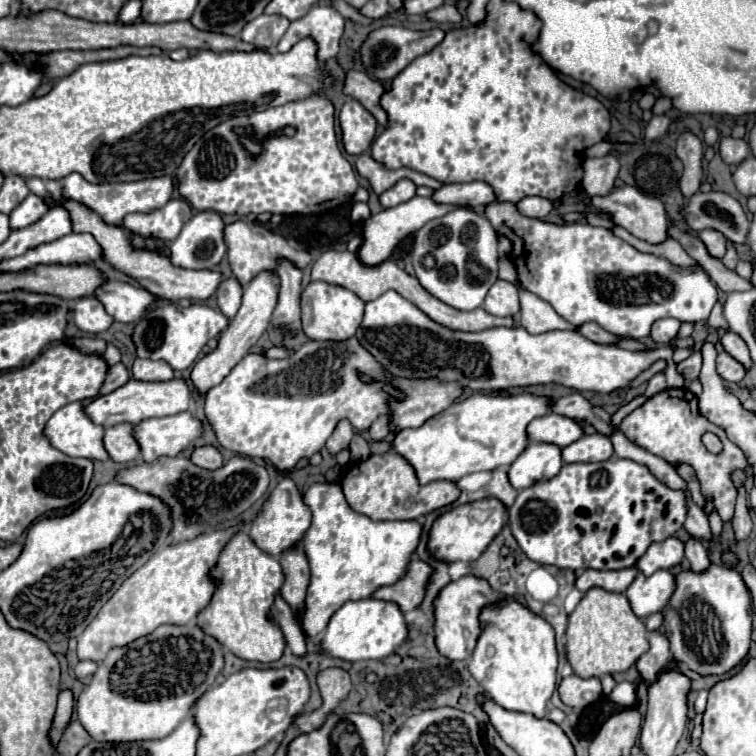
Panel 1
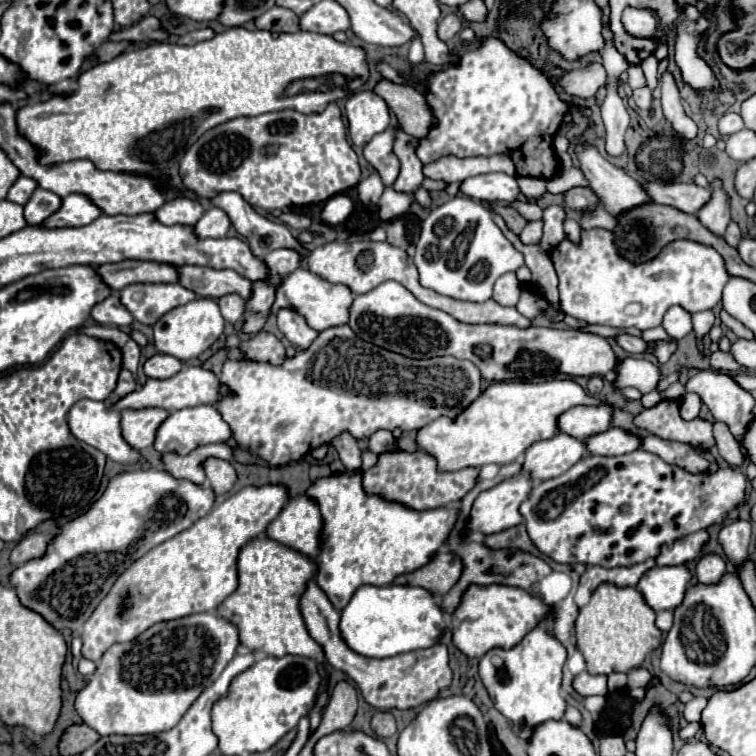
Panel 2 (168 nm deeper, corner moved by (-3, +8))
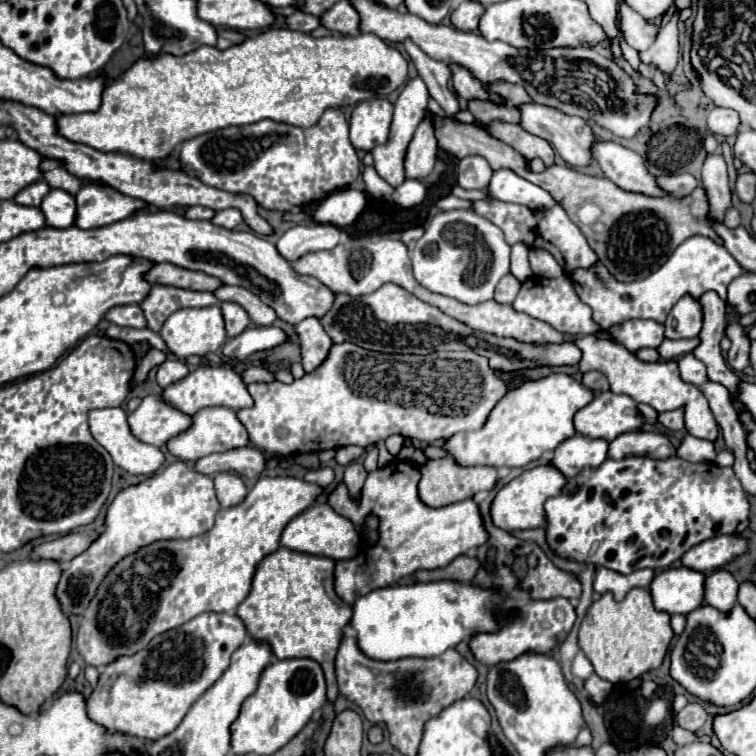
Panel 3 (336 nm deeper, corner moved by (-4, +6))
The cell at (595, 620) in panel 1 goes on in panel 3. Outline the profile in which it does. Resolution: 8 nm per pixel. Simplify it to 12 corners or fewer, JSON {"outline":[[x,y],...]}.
{"outline":[[647,588],[603,594],[579,628],[599,678],[659,668],[671,616]]}

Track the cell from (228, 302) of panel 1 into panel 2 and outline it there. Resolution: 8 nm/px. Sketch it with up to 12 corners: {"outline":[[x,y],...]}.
{"outline":[[240,294],[218,298],[218,306],[228,322],[238,322],[244,314]]}

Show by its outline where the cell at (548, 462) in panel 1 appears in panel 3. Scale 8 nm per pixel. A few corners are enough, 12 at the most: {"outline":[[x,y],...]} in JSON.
{"outline":[[573,436],[553,452],[567,478],[607,460],[609,442]]}

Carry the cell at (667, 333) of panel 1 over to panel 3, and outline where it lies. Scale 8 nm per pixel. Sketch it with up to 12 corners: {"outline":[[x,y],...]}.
{"outline":[[685,294],[669,312],[665,338],[695,338],[701,302]]}

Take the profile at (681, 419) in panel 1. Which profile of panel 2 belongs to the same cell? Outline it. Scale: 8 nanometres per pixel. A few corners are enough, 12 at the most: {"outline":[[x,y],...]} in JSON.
{"outline":[[660,400],[634,416],[636,428],[708,452],[712,422],[684,420],[682,400]]}

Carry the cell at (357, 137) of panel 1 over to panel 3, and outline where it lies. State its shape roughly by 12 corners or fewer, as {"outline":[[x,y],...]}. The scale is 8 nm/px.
{"outline":[[365,100],[351,114],[351,144],[371,152],[389,136],[393,104]]}

